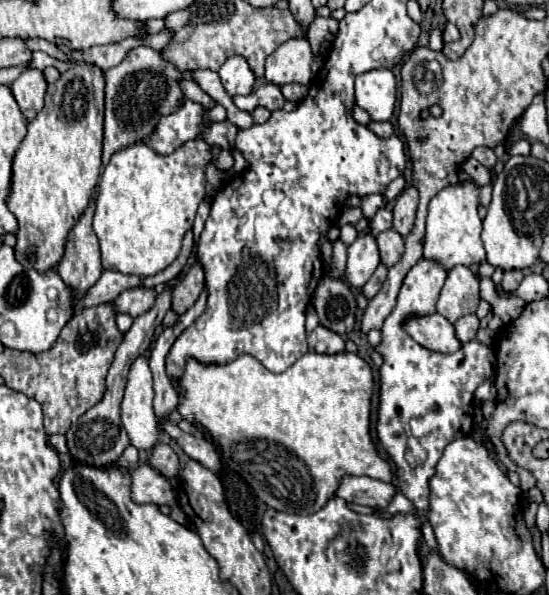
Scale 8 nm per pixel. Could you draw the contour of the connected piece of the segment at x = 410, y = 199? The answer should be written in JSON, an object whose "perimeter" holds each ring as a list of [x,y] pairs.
{"perimeter":[[[409,186],[407,190],[403,190],[393,204],[393,228],[401,234],[407,236],[413,228],[415,222],[415,210],[419,204],[419,192],[417,188]]]}

